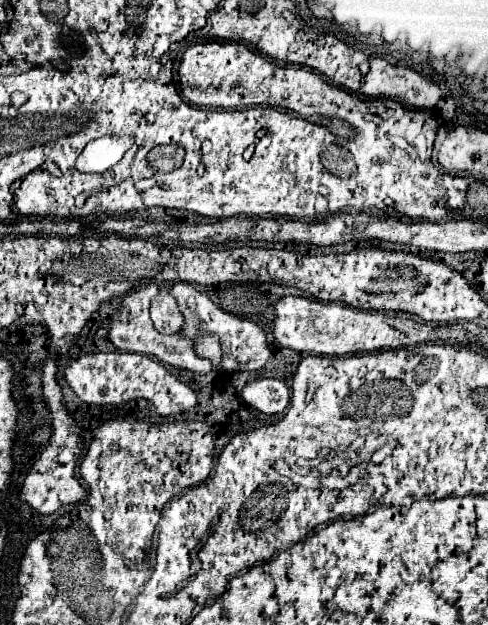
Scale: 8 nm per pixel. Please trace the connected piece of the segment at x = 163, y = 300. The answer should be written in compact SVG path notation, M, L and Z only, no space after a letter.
M163 284L151 300L151 320L161 334L179 334L183 330L183 314L177 300L171 296L171 284Z

